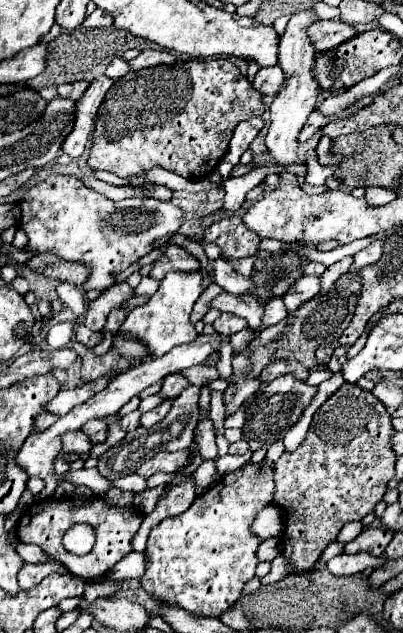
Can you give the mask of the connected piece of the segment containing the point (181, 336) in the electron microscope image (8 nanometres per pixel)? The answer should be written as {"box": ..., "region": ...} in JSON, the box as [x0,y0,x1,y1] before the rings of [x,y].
{"box":[116,272,208,356],"region":[[[168,272],[166,278],[160,282],[158,292],[146,304],[136,306],[128,312],[116,336],[128,338],[128,340],[140,340],[148,348],[150,356],[162,356],[178,344],[192,342],[198,334],[190,322],[190,312],[206,286],[208,286],[208,280],[202,276],[202,272],[194,272],[194,274]]]}

